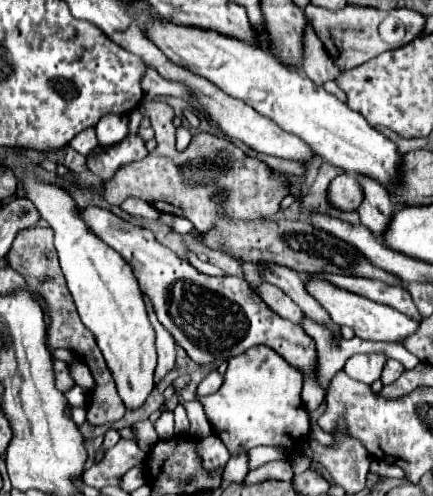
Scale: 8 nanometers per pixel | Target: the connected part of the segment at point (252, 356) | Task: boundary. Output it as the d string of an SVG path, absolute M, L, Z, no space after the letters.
M254 346L228 360L224 384L216 394L200 398L200 402L214 434L218 434L218 438L228 446L230 454L240 452L240 448L250 450L254 446L280 446L286 448L288 456L294 456L300 452L300 442L308 440L310 430L300 390L302 374L296 368L292 368L272 348Z

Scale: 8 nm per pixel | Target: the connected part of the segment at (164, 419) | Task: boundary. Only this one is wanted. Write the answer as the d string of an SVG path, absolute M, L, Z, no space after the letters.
M162 412L162 416L154 422L154 428L156 428L160 438L174 436L174 414L172 412Z

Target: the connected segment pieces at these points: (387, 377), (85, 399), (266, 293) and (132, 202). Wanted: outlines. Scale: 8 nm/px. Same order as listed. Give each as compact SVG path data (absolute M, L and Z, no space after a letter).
M388 360L386 362L386 366L384 366L384 370L382 370L382 382L384 384L392 384L394 380L398 380L398 376L404 372L404 366L400 364L400 362L396 362L396 360Z
M76 386L76 388L68 390L68 392L66 392L66 398L68 398L68 402L70 402L72 406L88 408L88 404L90 404L90 394L88 394L86 390L82 390L80 386Z
M262 284L260 286L260 298L276 312L280 314L282 318L294 322L294 324L302 324L304 322L304 314L302 310L280 290L280 288L274 288L272 284Z
M128 198L122 206L120 206L124 212L128 214L134 214L134 216L144 216L148 220L158 220L160 212L156 212L150 204L142 202L142 200L136 200L136 198Z

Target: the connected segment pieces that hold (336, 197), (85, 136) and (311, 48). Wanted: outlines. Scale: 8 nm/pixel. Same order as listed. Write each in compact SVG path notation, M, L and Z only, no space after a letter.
M340 174L330 184L330 204L336 210L356 210L362 202L362 188L350 174Z
M94 130L80 132L80 134L76 135L71 140L69 146L75 151L80 152L80 154L88 154L88 152L92 152L92 150L98 146L98 140L96 140Z
M310 22L304 28L304 66L302 66L302 70L318 86L322 86L326 80L334 80L340 74L334 68L332 60L328 58L324 46L318 40Z

